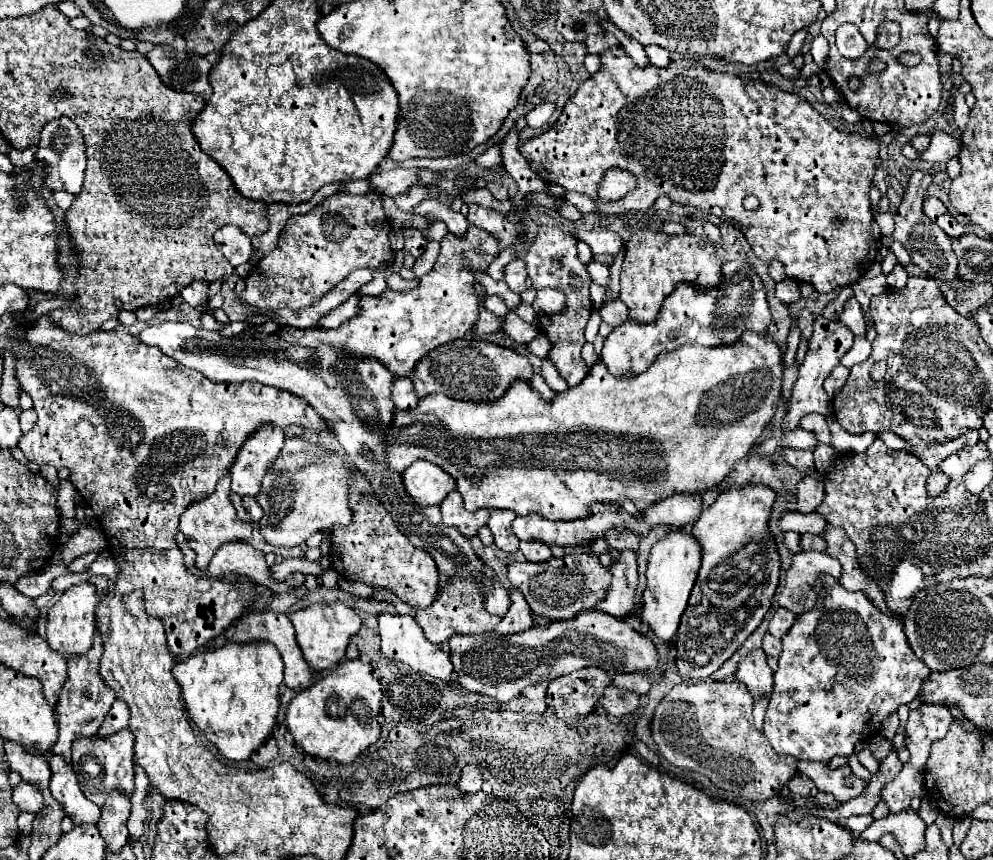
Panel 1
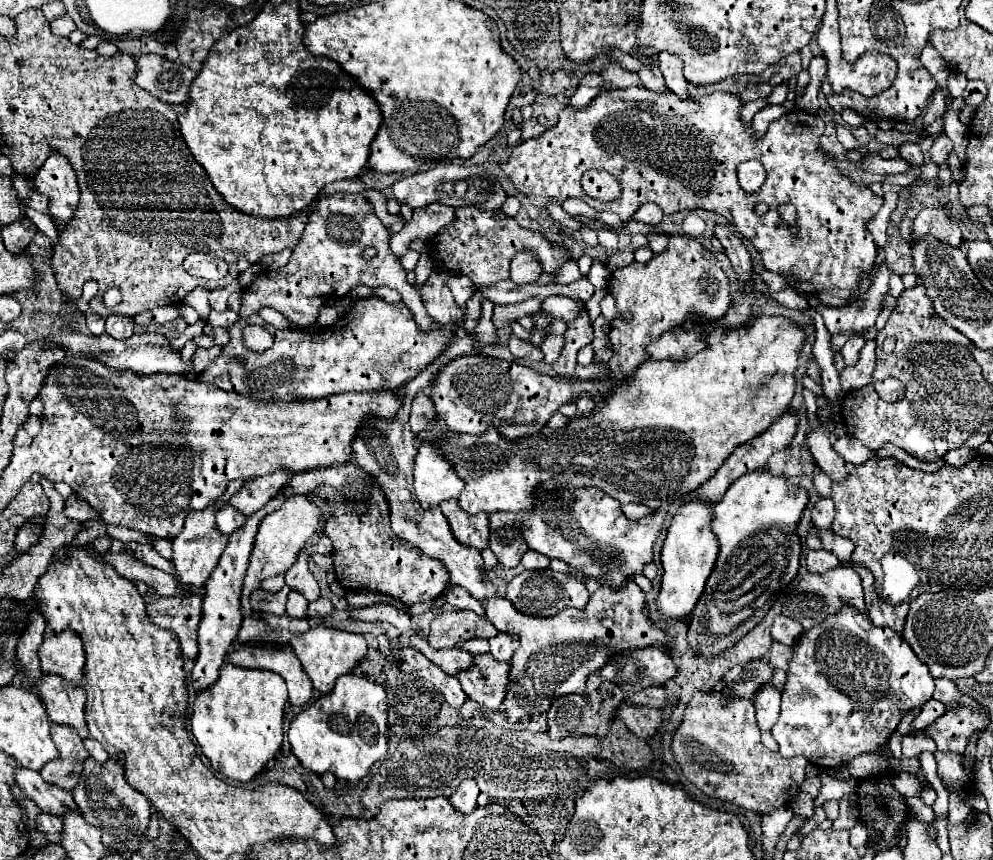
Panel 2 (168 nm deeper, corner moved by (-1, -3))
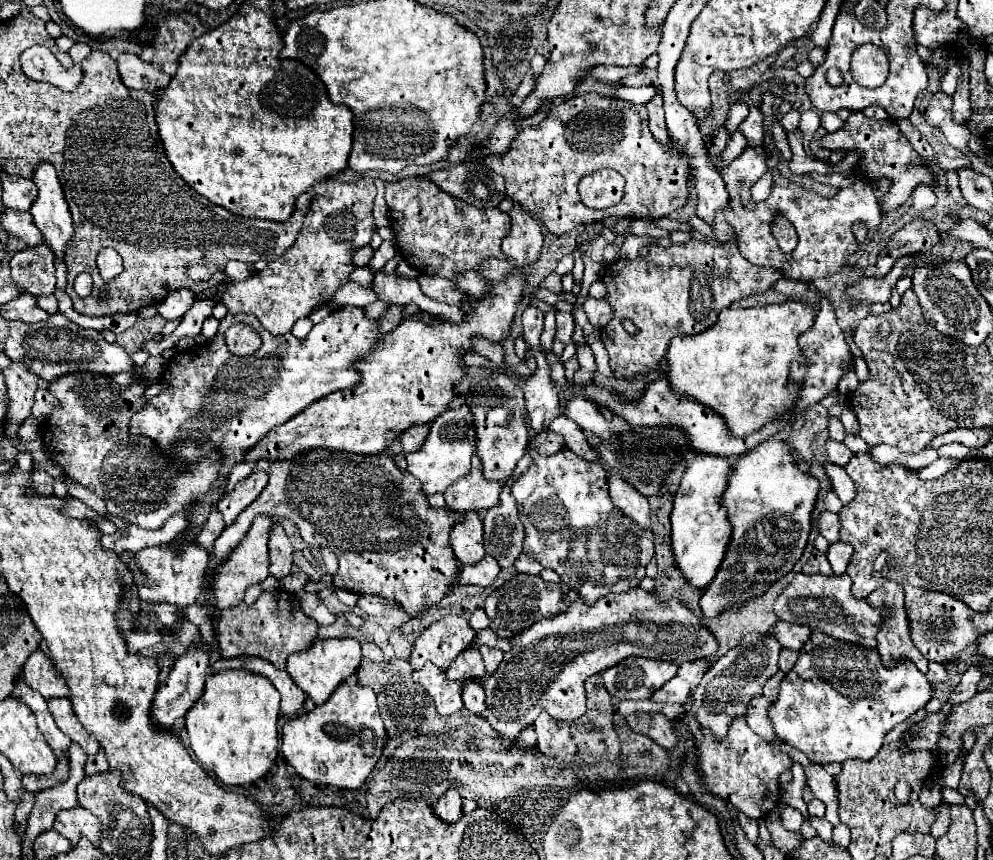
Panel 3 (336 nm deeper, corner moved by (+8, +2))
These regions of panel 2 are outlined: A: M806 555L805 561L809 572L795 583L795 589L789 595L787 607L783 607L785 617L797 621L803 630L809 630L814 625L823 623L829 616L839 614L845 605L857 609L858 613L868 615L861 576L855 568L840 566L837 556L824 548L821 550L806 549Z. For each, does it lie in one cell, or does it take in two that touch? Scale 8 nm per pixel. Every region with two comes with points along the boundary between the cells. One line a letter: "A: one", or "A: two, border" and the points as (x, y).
A: two, border (840, 566), (822, 573), (809, 572)

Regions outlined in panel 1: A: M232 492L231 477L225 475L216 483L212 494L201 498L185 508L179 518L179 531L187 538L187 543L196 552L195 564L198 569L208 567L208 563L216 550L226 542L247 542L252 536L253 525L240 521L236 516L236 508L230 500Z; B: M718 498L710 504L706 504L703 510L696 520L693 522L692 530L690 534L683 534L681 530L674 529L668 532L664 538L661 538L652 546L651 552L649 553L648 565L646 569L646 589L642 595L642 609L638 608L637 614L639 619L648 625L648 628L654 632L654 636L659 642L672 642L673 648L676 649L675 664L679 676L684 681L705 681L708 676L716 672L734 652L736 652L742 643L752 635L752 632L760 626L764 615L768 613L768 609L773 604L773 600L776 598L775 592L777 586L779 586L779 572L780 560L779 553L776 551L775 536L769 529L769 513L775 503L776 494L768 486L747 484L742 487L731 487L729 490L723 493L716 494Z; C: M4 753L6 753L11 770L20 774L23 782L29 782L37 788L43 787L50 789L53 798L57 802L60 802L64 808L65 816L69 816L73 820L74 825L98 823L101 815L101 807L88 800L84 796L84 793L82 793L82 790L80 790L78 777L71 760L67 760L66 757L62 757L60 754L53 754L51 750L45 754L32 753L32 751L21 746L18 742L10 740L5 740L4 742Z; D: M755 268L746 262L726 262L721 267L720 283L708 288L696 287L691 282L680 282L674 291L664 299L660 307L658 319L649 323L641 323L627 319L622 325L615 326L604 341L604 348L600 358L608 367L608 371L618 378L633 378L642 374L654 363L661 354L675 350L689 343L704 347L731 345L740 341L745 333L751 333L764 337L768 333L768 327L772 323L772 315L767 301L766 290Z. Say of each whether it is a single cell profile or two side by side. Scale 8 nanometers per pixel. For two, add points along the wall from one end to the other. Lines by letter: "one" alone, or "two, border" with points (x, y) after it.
A: one
B: two, border (690, 533), (700, 548), (700, 564), (687, 603), (680, 614), (679, 623), (672, 641)
C: two, border (45, 754), (50, 773), (47, 787)
D: one

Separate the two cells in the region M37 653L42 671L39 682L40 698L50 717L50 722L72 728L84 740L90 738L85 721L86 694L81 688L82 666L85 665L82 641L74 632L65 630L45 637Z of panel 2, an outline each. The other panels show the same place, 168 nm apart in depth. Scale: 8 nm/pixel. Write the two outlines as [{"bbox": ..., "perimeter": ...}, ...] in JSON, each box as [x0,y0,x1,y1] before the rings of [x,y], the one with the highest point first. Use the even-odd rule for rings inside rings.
[{"bbox":[37,630,85,686],"perimeter":[[[70,630],[51,634],[44,638],[37,653],[42,674],[62,677],[69,684],[81,686],[85,652],[77,634]]]},{"bbox":[39,674,90,740],"perimeter":[[[41,674],[39,690],[52,724],[70,727],[84,740],[90,738],[85,721],[86,694],[81,686],[69,684],[62,677]]]}]

